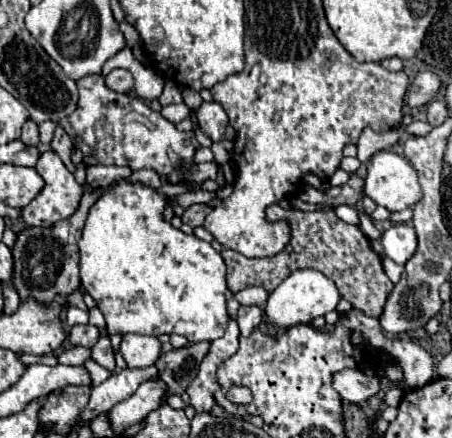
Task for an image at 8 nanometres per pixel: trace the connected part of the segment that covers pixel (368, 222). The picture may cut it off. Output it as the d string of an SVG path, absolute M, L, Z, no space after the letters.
M359 214L359 216L361 216L361 230L363 230L369 238L379 240L379 238L381 238L381 232L373 226L373 220L371 220L367 214Z

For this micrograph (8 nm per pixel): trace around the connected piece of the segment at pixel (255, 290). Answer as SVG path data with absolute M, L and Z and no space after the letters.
M259 286L243 288L243 290L239 290L239 292L233 294L233 298L235 298L241 306L259 306L259 308L265 306L267 296L269 296L269 294L267 294L263 288L259 288Z

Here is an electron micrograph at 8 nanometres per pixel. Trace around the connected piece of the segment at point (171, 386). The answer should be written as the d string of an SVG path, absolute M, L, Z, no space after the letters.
M195 342L195 344L183 346L183 348L173 348L173 350L169 350L169 352L159 356L157 368L159 368L161 380L167 384L167 398L173 396L173 394L181 396L185 392L185 388L191 384L191 378L195 378L195 374L199 372L199 362L207 356L209 344L211 342Z

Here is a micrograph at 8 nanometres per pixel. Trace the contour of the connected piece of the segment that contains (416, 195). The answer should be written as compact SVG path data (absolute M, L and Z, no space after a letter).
M379 150L373 154L367 166L365 194L389 212L411 208L423 198L415 168L409 160L391 150Z

